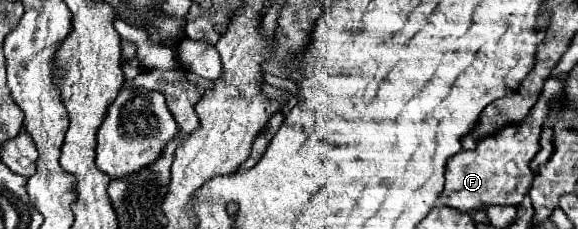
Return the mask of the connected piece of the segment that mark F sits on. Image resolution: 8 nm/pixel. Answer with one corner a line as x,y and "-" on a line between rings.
543,90
543,96
540,95
537,103
524,120
521,128
519,126
503,126
499,130
495,130
493,134
487,134
483,138
479,138
477,142
477,148
473,152
457,152
453,158
449,158
447,162
447,172
445,172
445,190
441,194
441,204
447,204
447,206
453,206
461,212
471,212
471,210
477,210
481,208
481,204
511,204
511,206
517,206
523,196
531,190
531,184
533,184
533,170
531,170
531,160
535,158
535,154
539,152
539,140
532,139
519,139
520,134
526,133
526,130
531,129
537,131
543,126
543,120
547,113
546,107
551,106
551,102
555,102
559,98
559,94
545,94

